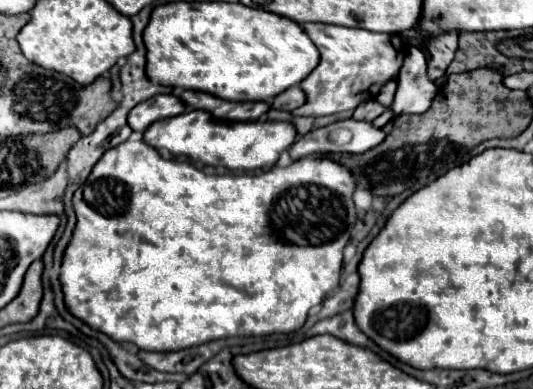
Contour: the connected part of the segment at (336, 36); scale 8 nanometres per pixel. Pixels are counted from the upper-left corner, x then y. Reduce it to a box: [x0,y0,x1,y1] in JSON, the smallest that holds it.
[294,23,404,117]

